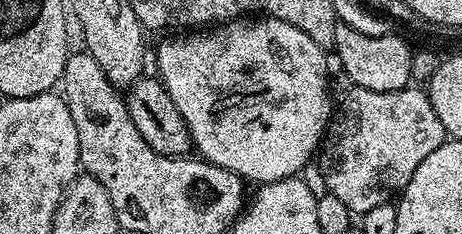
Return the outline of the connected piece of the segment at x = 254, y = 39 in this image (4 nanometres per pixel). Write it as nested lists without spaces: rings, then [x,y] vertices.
[[[275,16],[265,18],[235,18],[211,27],[209,30],[198,30],[195,36],[174,36],[166,40],[158,48],[158,69],[156,75],[162,82],[162,87],[172,98],[176,110],[180,110],[180,118],[190,131],[193,147],[198,148],[197,155],[210,164],[220,166],[224,170],[232,170],[243,181],[255,180],[255,185],[271,184],[289,176],[298,176],[306,163],[315,159],[320,145],[329,129],[332,119],[332,104],[330,108],[330,84],[326,81],[326,52],[323,45],[312,42],[304,30],[292,26],[288,22],[276,19]]]

